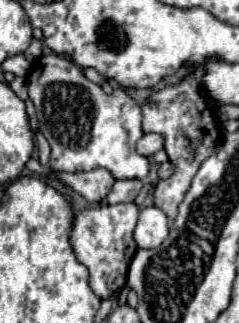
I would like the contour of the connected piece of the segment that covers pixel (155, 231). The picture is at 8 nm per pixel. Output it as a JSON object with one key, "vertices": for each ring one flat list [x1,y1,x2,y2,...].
{"vertices":[[154,207,140,209,138,225,134,229,134,239,140,249,160,247,160,243,168,237,168,217]]}

